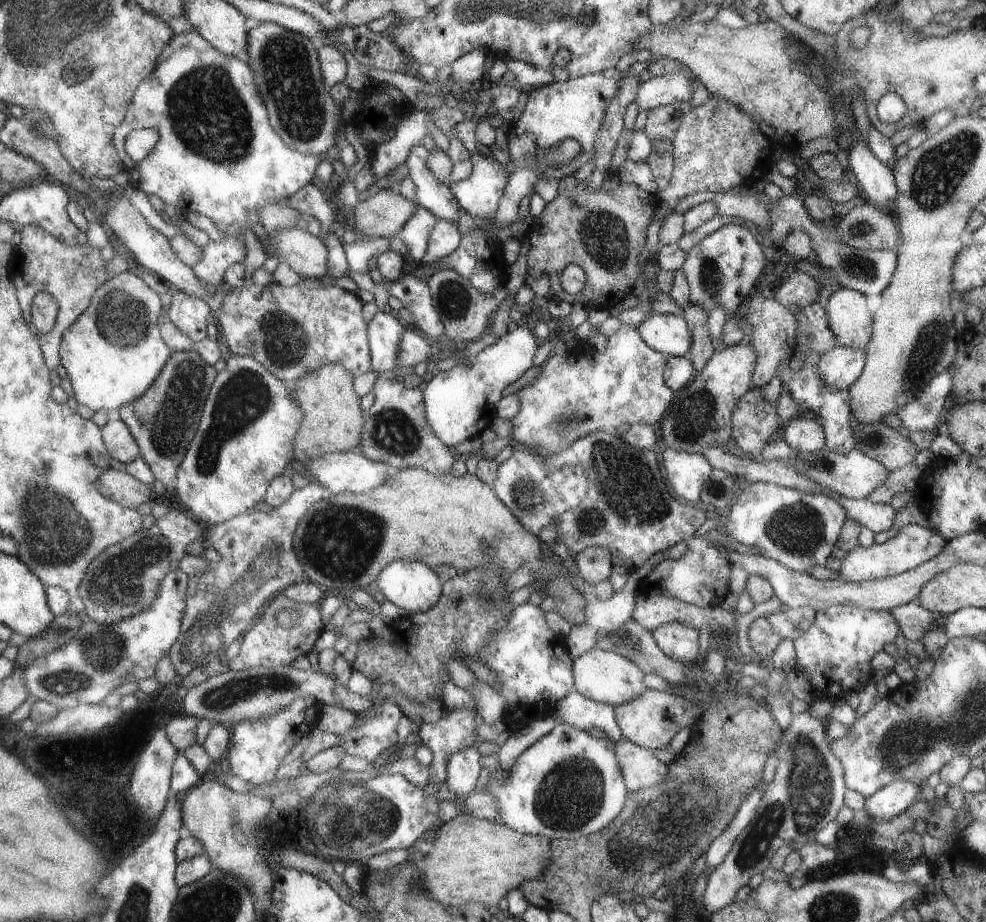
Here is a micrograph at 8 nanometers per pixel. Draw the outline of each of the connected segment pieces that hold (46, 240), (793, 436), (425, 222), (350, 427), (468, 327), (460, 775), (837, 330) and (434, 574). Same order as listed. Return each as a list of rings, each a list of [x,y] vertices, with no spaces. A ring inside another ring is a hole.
[[[37,225],[26,226],[21,231],[21,242],[14,249],[8,274],[17,287],[17,298],[25,322],[31,322],[32,301],[41,291],[48,292],[60,306],[58,321],[53,329],[44,334],[39,334],[35,330],[47,366],[50,370],[55,370],[62,364],[60,346],[64,334],[89,308],[95,292],[103,286],[103,283],[110,281],[114,274],[107,270],[107,261],[101,258],[100,248],[87,242],[84,245],[69,246]]]
[[[791,419],[783,428],[782,440],[795,451],[810,453],[824,445],[824,434],[817,420]]]
[[[418,206],[417,212],[403,228],[404,232],[401,240],[407,245],[417,265],[421,264],[427,252],[429,237],[438,220],[438,216],[435,216],[430,210]]]
[[[323,365],[313,373],[296,381],[294,397],[301,407],[301,429],[294,440],[294,458],[303,464],[329,453],[358,450],[362,444],[362,430],[366,413],[361,406],[361,397],[355,390],[356,376],[343,365]]]
[[[453,268],[434,272],[430,276],[428,285],[433,294],[434,306],[437,311],[440,311],[445,334],[451,338],[452,342],[463,345],[479,338],[479,334],[487,326],[489,317],[493,316],[499,303],[507,296],[505,286],[497,288],[489,294],[480,293],[471,286],[468,278]]]
[[[473,742],[471,746],[448,758],[446,788],[457,796],[469,794],[476,785],[480,769],[479,758],[482,755],[477,751],[477,745],[477,742]]]
[[[845,287],[833,290],[823,306],[836,344],[863,349],[869,340],[872,316],[879,303],[880,294],[864,295]]]
[[[407,559],[392,562],[374,583],[374,588],[380,590],[387,600],[413,613],[424,613],[437,606],[442,600],[443,587],[444,584],[436,569],[427,566],[427,563]]]

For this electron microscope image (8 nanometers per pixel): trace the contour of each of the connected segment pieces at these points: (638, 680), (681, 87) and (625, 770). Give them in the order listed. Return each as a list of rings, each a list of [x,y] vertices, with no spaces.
[[[595,646],[572,660],[571,672],[573,691],[612,707],[637,698],[645,692],[645,689],[649,689],[642,681],[642,670],[639,670],[633,662],[616,652],[604,651]]]
[[[683,71],[672,72],[668,75],[650,77],[645,82],[638,84],[635,96],[631,103],[638,106],[638,110],[648,110],[652,108],[671,105],[680,101],[688,101],[692,95],[692,80]]]
[[[625,738],[613,744],[614,755],[627,791],[662,783],[668,775],[668,766],[659,761],[649,749]]]

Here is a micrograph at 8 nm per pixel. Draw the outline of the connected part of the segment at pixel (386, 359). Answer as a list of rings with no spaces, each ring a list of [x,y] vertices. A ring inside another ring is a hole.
[[[378,311],[368,325],[372,356],[372,368],[381,374],[398,365],[399,341],[405,330],[405,323],[395,312]]]

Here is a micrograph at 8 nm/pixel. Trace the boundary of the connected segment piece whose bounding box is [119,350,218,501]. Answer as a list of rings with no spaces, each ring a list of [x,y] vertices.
[[[174,351],[161,376],[142,400],[123,405],[119,410],[142,450],[143,460],[165,486],[169,501],[172,499],[176,474],[198,431],[206,400],[217,377],[217,370],[197,351]]]

